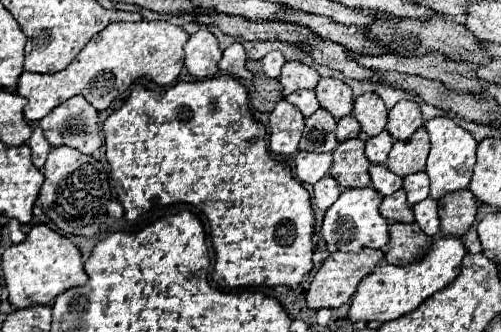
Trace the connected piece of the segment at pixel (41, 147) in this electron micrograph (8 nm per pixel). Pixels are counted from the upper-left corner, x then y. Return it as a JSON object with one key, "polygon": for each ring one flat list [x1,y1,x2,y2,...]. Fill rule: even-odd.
{"polygon":[[35,127,33,129,33,135,31,135,31,139,29,139,29,147,31,147,31,151,33,151,33,163,35,163,35,167,43,167,45,165,45,159,47,159,47,153,49,153,49,149,51,149,51,145,45,141,45,137,43,137,43,133,41,133,41,127]]}

